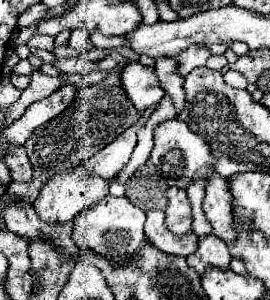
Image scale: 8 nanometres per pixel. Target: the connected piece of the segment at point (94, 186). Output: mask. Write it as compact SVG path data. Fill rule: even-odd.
M71 169L67 173L59 173L59 175L51 177L51 181L47 181L47 185L41 189L33 207L35 207L41 221L69 223L69 221L75 221L75 217L81 211L85 211L85 209L93 207L97 201L101 201L107 193L109 193L107 181L99 181L99 177L87 177L87 173Z

